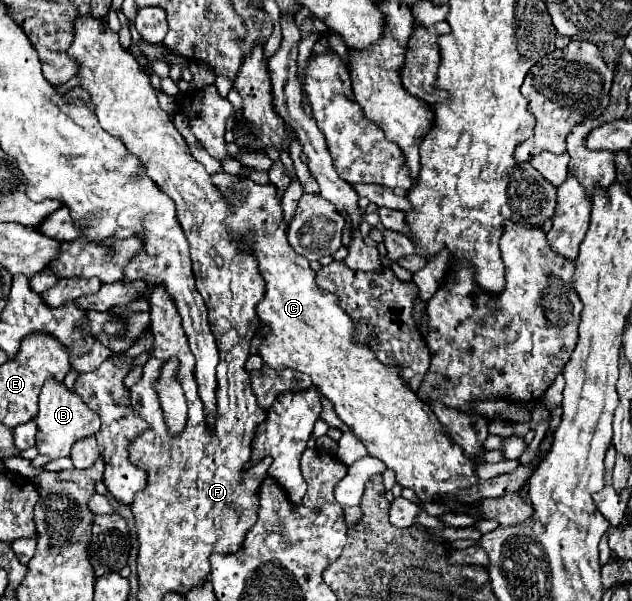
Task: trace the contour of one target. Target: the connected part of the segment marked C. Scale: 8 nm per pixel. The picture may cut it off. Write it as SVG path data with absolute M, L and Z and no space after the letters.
M226 172L214 174L212 178L214 184L222 188L224 198L236 204L236 212L226 218L232 236L242 242L246 232L254 232L252 250L258 258L260 274L266 280L266 294L258 304L258 314L262 324L272 328L258 350L262 360L274 370L294 368L306 372L320 394L334 404L338 418L362 440L368 454L384 460L384 464L396 472L396 482L402 488L414 490L422 504L440 502L454 514L472 510L472 516L496 520L500 526L526 522L532 516L532 508L516 492L482 500L480 506L468 506L452 498L458 490L470 490L470 486L478 484L476 464L464 456L440 420L436 420L432 408L424 404L400 376L400 366L382 364L366 340L356 340L358 324L340 308L336 294L316 284L316 272L308 266L308 260L298 256L288 244L282 208L276 200L276 186L262 186L246 176Z

